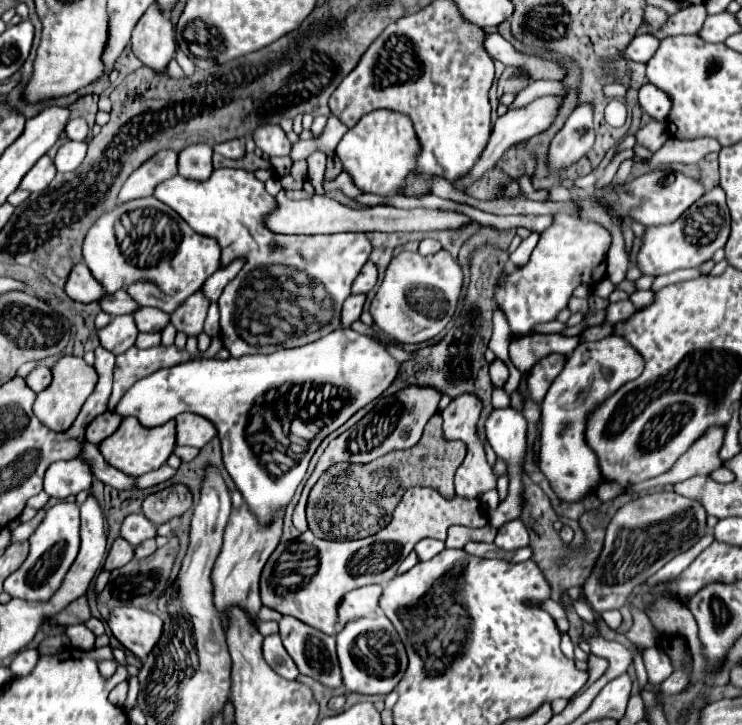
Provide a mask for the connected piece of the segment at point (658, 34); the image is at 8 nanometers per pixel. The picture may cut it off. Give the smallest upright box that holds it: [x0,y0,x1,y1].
[650,4,706,40]

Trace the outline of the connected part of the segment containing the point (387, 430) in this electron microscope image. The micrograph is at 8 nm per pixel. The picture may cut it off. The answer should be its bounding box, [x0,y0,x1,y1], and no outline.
[304,386,442,498]

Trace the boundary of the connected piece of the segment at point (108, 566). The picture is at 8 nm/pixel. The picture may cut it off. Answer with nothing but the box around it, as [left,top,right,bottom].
[104,538,134,572]

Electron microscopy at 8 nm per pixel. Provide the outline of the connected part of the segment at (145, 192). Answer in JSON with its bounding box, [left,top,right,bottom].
[118,150,178,204]

